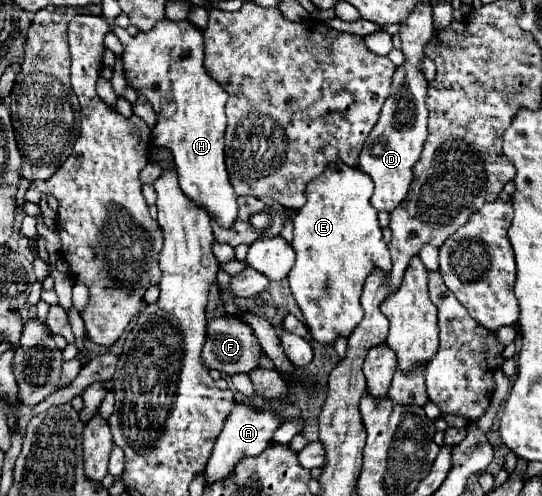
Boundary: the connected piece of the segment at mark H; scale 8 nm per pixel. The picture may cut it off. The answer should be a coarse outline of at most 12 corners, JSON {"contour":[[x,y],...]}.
{"contour":[[188,20],[114,33],[156,112],[184,194],[238,214],[224,166],[228,94]]}

